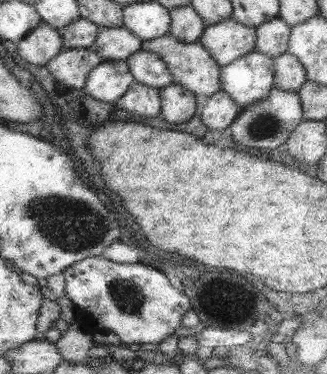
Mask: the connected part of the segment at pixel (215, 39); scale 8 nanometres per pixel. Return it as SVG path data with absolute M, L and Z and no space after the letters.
M225 19L205 27L197 42L221 68L254 51L254 33L254 28Z

